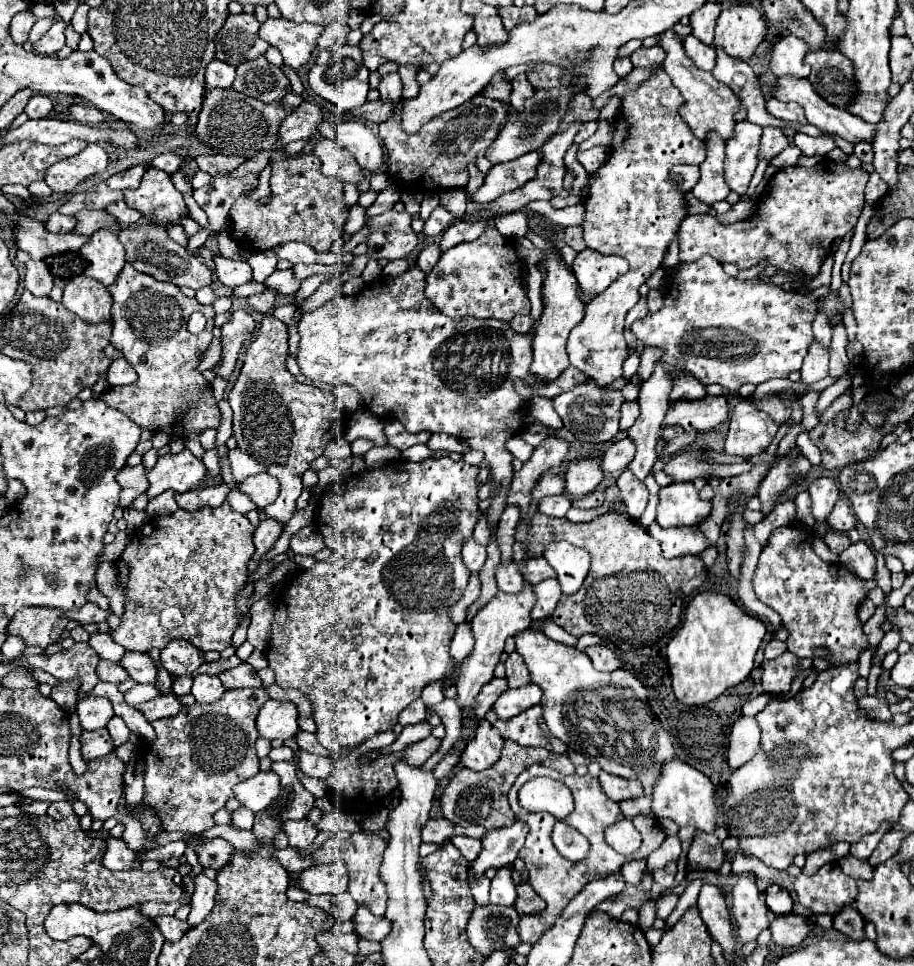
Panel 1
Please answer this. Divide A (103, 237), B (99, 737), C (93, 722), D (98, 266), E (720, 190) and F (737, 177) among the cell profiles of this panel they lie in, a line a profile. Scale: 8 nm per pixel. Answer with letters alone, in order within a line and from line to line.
A D
B
C
E
F

